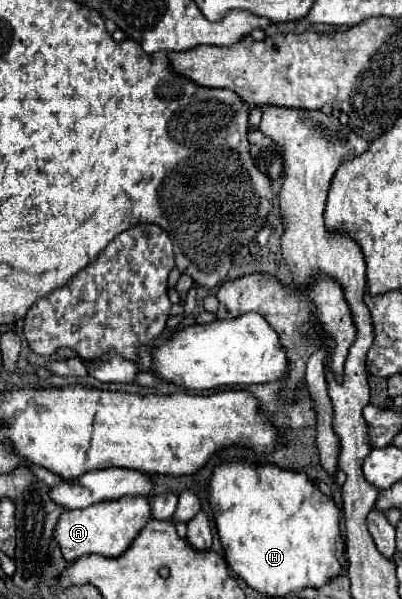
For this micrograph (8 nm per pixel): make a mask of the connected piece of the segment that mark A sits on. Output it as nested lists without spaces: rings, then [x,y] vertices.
[[[123,496],[119,500],[105,500],[101,504],[91,504],[81,510],[67,510],[59,516],[55,524],[55,540],[67,562],[73,562],[85,554],[101,556],[121,556],[125,548],[135,540],[137,532],[149,522],[151,506],[145,496]]]

